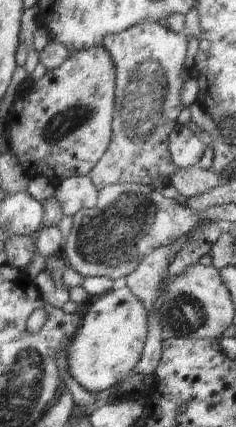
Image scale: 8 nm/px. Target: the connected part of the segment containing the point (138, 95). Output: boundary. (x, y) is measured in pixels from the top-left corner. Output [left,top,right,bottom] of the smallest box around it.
[88,20,190,190]

